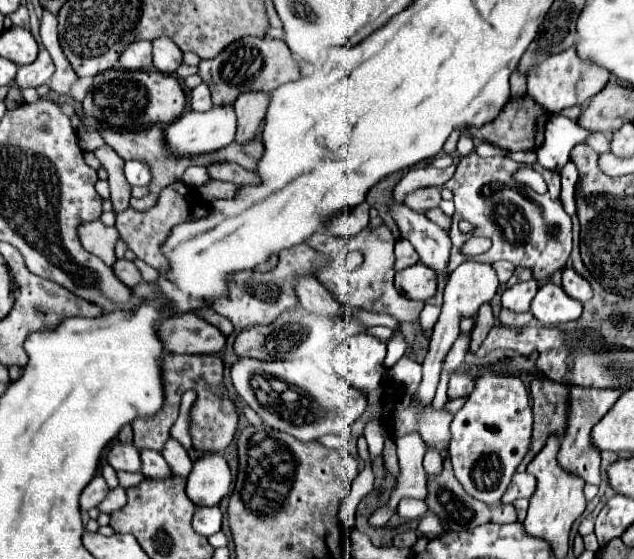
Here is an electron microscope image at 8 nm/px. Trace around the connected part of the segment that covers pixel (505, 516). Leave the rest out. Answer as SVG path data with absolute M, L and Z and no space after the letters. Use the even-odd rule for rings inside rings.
M447 458L443 460L441 474L437 474L437 476L427 474L427 500L425 500L425 504L431 512L435 512L439 518L443 518L447 528L451 528L451 530L475 528L475 526L487 524L487 522L515 522L517 520L517 512L511 504L501 504L501 502L499 504L483 504L481 500L467 496L463 486L453 476L453 468L451 468L451 462Z

